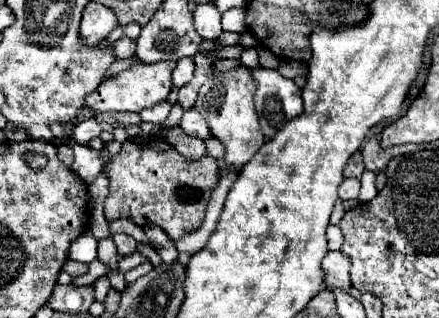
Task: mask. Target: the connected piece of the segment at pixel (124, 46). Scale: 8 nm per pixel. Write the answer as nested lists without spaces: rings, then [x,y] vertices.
[[[120,38],[116,44],[114,44],[114,54],[116,54],[116,60],[126,60],[126,58],[132,58],[136,52],[136,42],[130,40],[130,38]]]

